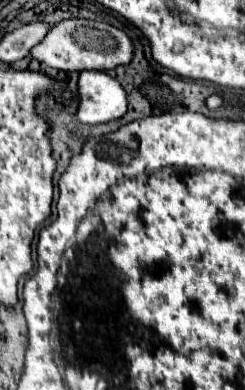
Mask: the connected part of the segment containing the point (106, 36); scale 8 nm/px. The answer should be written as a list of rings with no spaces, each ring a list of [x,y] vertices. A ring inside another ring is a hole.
[[[69,19],[53,25],[49,37],[41,41],[41,45],[33,47],[33,59],[39,63],[61,69],[61,71],[109,71],[119,65],[129,65],[133,59],[133,41],[129,35],[109,23],[103,21],[89,21],[89,19]]]

